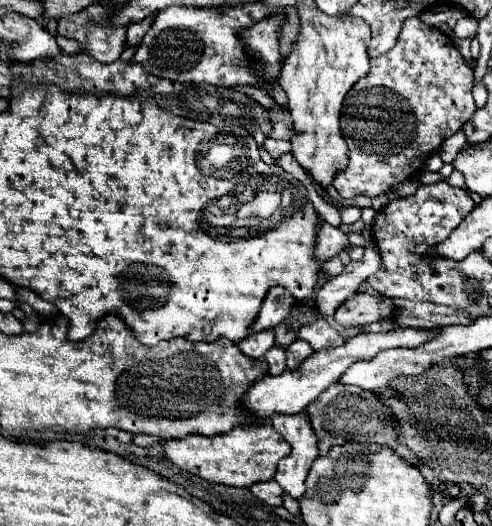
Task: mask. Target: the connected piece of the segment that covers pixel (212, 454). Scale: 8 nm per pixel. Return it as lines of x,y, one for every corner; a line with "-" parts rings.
241,426
227,434
205,438
199,434
189,434
181,440
165,440
165,458
177,464
181,470
205,478
209,482
219,482
225,486
247,488
253,482
265,482
275,476
277,462
289,454
291,446
273,430
273,426

